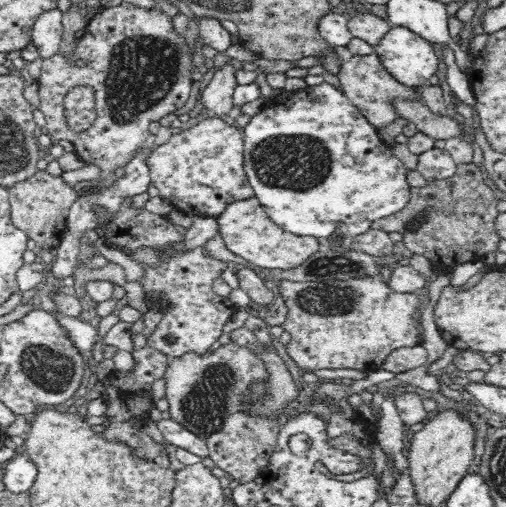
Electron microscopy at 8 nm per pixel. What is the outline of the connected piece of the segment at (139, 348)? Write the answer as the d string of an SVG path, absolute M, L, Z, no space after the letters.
M141 334L133 336L134 351L131 353L137 361L133 372L118 372L115 371L109 380L105 381L106 391L101 395L108 403L108 419L110 423L106 425L106 430L103 432L108 440L114 442L122 442L130 448L136 450L136 456L146 457L146 459L155 460L161 455L164 444L154 443L146 433L142 433L138 429L132 427L132 423L142 420L149 416L150 408L153 407L153 396L150 385L154 379L162 379L168 367L168 362L171 357L152 350L147 344L147 340Z

